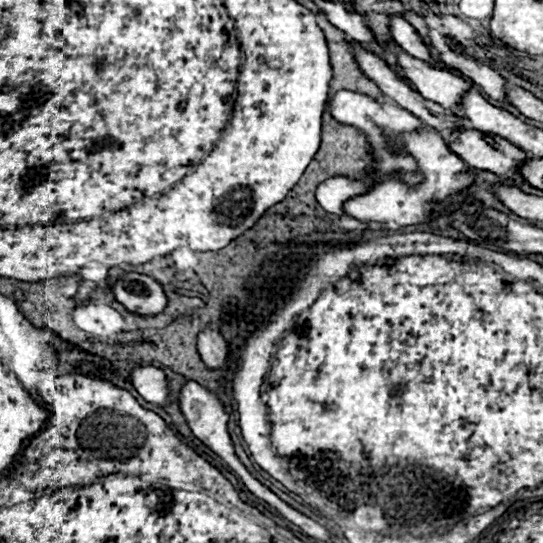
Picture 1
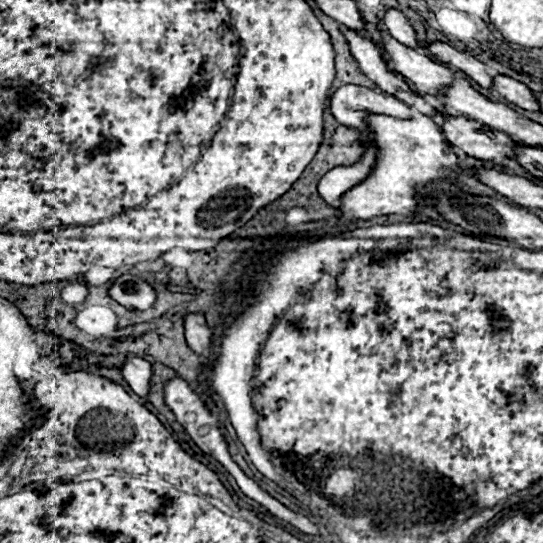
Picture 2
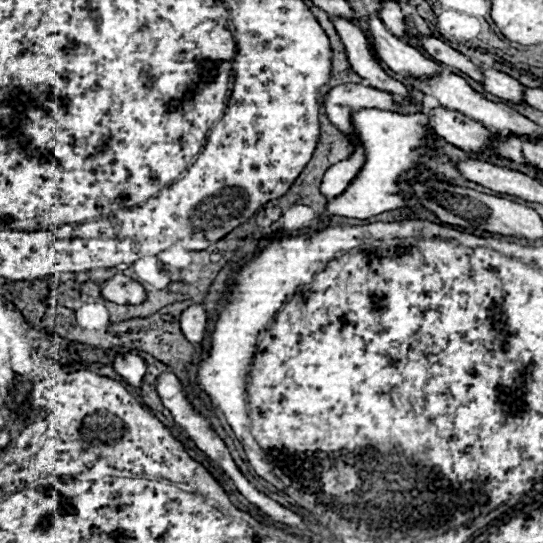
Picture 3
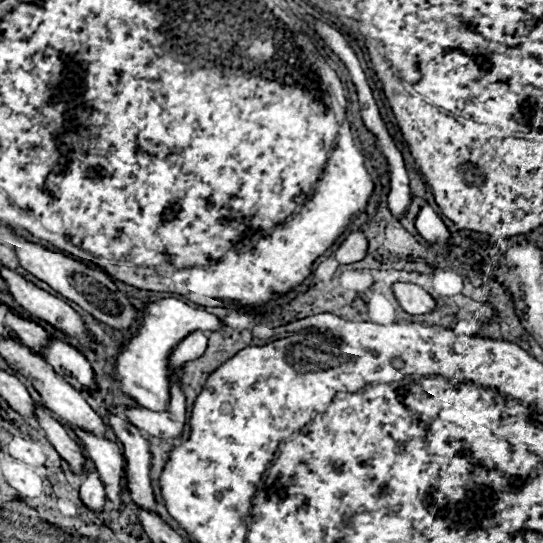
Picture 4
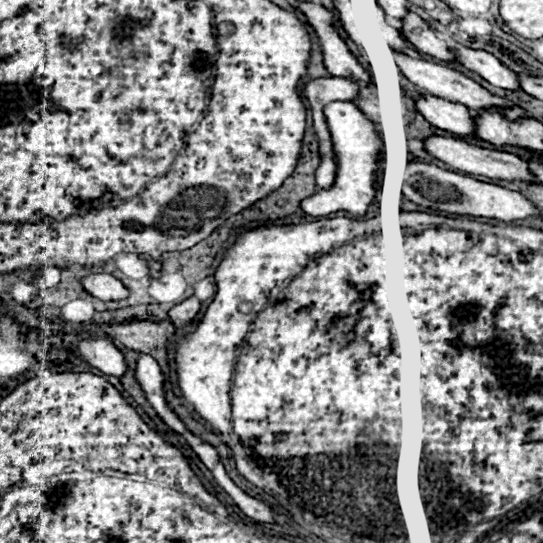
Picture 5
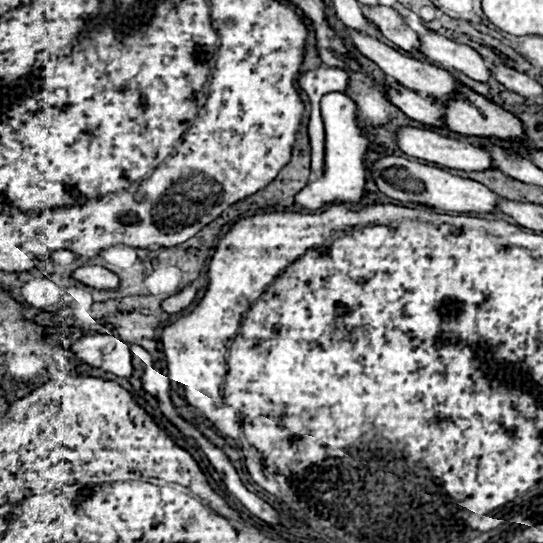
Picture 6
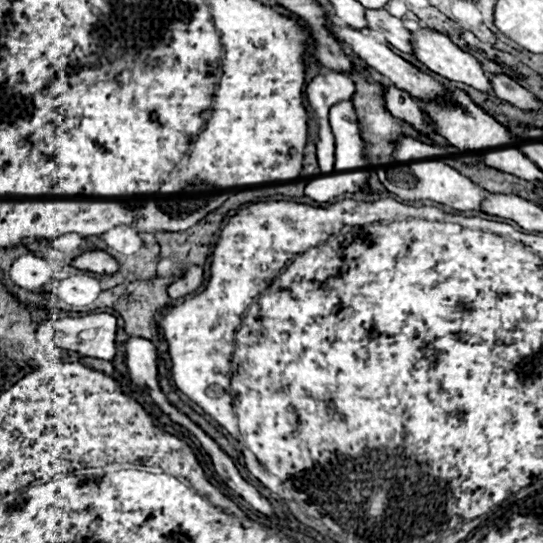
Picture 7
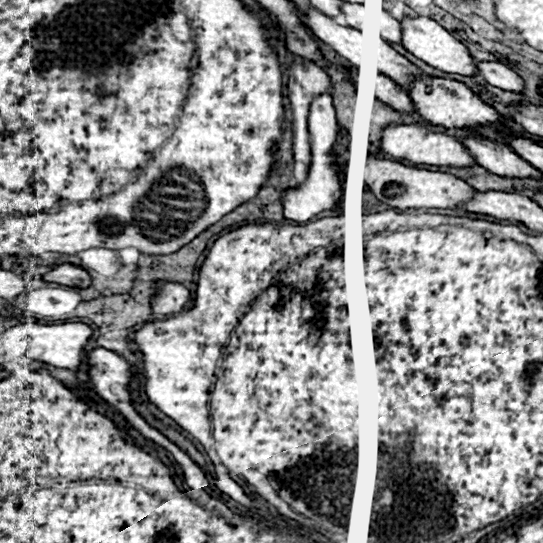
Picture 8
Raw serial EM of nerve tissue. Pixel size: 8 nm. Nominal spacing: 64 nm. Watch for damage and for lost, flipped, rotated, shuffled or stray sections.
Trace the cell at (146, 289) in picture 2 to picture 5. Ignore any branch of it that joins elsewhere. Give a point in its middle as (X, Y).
(107, 288)

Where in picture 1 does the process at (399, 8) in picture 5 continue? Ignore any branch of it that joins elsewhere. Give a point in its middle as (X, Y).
(406, 35)

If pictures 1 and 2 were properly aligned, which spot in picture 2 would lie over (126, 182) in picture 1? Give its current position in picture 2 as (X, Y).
(128, 186)

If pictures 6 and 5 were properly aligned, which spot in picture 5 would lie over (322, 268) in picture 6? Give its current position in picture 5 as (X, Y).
(323, 274)

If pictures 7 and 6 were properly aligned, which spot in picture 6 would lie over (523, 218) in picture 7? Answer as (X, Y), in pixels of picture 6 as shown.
(520, 215)

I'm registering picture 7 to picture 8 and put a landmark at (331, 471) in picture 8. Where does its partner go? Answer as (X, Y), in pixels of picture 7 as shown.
(342, 477)

